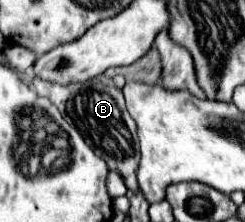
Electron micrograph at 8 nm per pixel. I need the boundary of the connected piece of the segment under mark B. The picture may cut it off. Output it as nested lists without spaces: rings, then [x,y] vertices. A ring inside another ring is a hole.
[[[34,79],[32,89],[38,95],[48,97],[62,111],[62,115],[72,117],[72,121],[76,123],[86,145],[108,163],[110,171],[116,171],[122,175],[128,189],[132,189],[132,191],[138,189],[136,169],[138,169],[138,161],[140,161],[140,151],[138,151],[136,123],[128,115],[126,105],[124,105],[124,95],[118,87],[104,85],[96,79],[90,79],[86,83],[72,83],[72,85],[58,85],[58,83]]]

